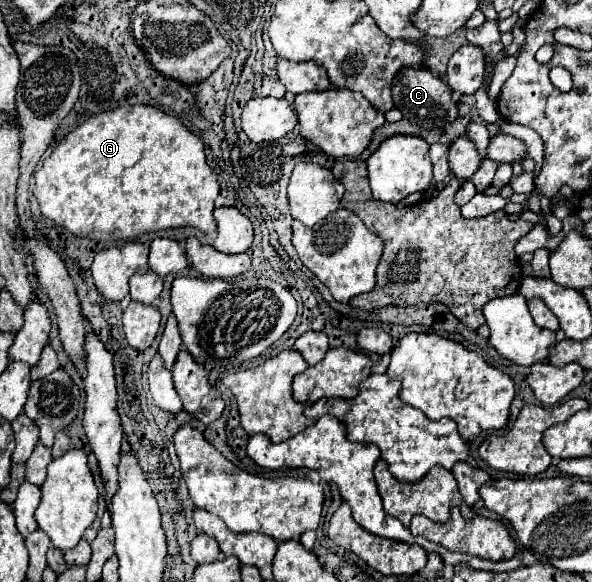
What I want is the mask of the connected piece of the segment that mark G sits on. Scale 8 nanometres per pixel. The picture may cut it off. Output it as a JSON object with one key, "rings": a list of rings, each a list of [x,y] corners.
{"rings":[[[138,104],[132,108],[102,112],[62,138],[36,172],[34,194],[46,218],[80,238],[108,242],[134,240],[142,234],[182,226],[192,226],[204,234],[210,234],[216,230],[212,212],[220,186],[214,172],[206,164],[202,140],[194,136],[178,118],[168,116],[158,108]]]}

